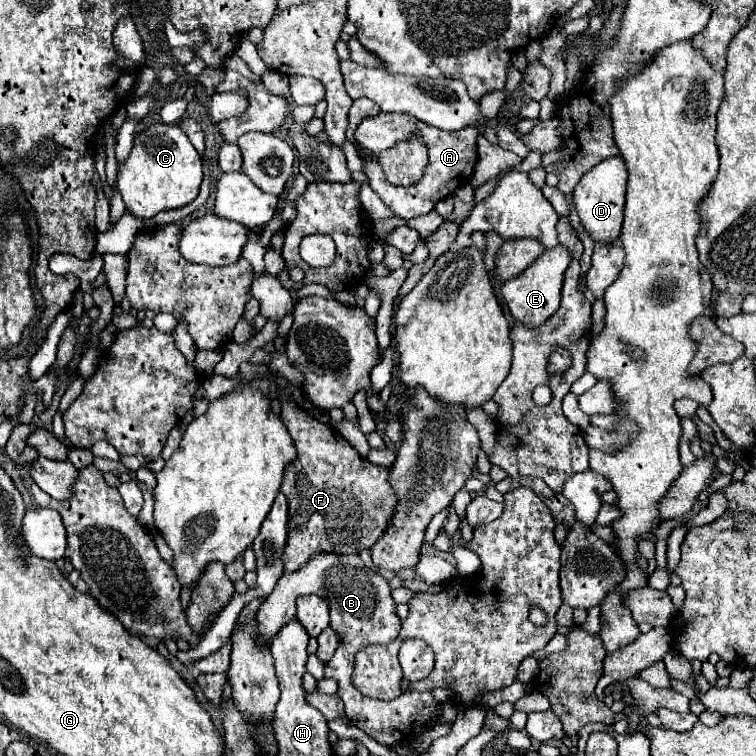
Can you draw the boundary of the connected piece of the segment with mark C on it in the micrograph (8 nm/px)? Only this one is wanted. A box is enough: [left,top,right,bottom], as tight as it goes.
[118,123,202,219]

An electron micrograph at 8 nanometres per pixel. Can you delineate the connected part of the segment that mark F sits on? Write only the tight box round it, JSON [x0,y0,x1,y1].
[280,401,398,573]

